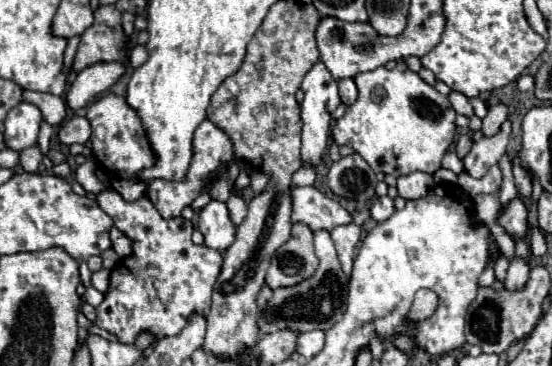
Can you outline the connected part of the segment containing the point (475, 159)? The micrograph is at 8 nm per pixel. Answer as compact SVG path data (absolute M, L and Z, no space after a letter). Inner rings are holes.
M507 118L501 124L497 134L489 136L489 138L481 138L479 142L475 142L471 152L463 158L465 172L471 174L473 178L481 178L489 170L489 166L497 164L499 158L505 154L509 134L511 134L511 120Z

